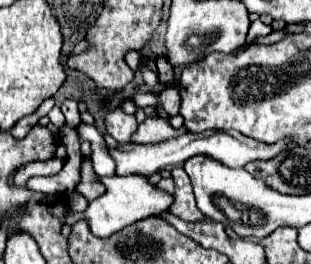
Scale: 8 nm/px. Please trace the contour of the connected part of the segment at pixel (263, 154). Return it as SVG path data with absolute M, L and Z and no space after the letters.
M208 130L204 134L182 134L182 136L174 136L174 138L168 138L160 144L124 144L124 146L116 146L116 148L108 148L108 154L114 158L116 162L116 174L119 176L128 176L130 174L144 174L144 176L150 176L166 166L176 166L176 164L182 164L186 162L190 156L196 156L196 154L206 154L206 156L212 156L214 160L226 164L228 168L242 168L246 166L248 162L254 162L254 160L268 160L268 158L274 158L278 156L280 152L292 148L294 142L284 138L276 144L264 144L264 142L258 142L258 140L252 140L248 136L242 136L240 132L236 130Z

